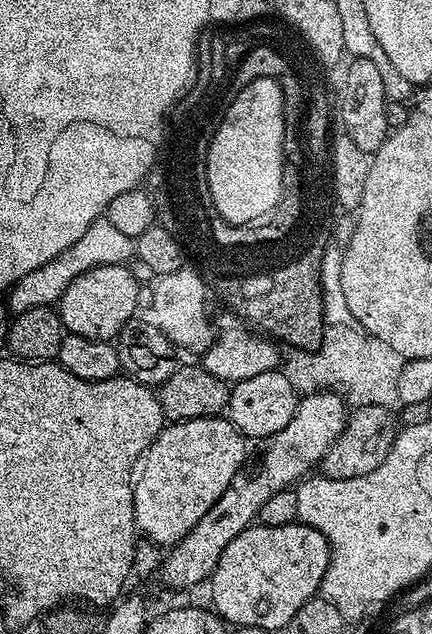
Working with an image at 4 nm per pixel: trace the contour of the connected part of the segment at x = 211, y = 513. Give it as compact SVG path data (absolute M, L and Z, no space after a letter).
M317 390L307 393L297 403L294 418L278 430L278 434L269 436L263 445L264 453L260 460L249 463L240 469L239 474L232 479L230 486L202 514L202 522L186 534L179 542L171 545L172 552L163 557L162 577L172 588L192 588L209 579L213 570L218 566L218 558L222 558L222 550L242 534L242 530L253 527L259 517L266 498L291 489L297 482L305 479L313 471L312 467L323 461L326 450L343 434L346 427L346 411L344 412L345 397L338 392Z

